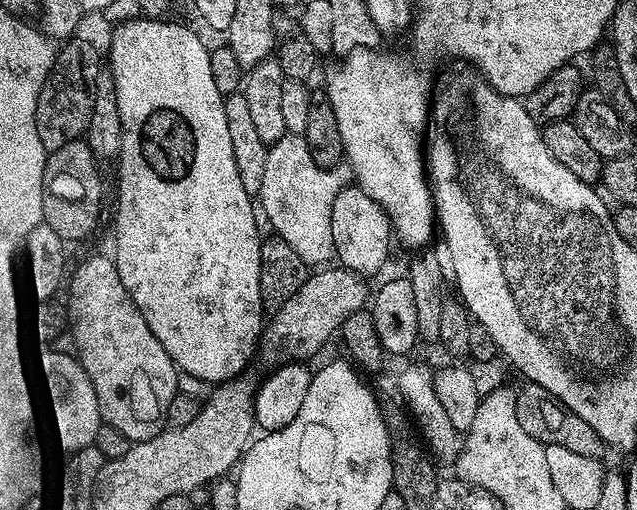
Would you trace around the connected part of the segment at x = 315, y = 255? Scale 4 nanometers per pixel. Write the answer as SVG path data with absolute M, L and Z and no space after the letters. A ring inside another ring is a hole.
M288 133L270 146L257 205L272 225L274 236L285 239L308 267L323 267L336 260L333 247L333 199L345 187L342 168L322 169L313 163L306 136Z

